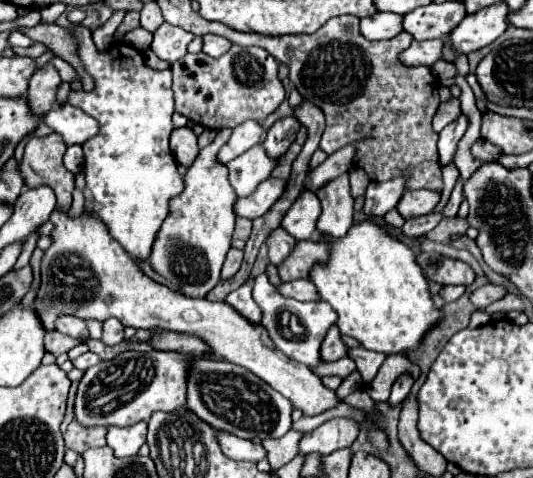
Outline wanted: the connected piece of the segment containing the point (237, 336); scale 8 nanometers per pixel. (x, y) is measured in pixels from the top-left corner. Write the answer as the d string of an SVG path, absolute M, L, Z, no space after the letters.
M54 211L50 219L56 225L52 231L54 243L44 253L42 285L32 305L46 331L54 329L58 315L68 313L80 319L98 321L116 317L122 325L134 329L158 327L176 333L192 333L204 339L218 359L242 365L272 385L306 417L320 415L342 403L336 391L324 387L320 377L310 367L302 363L298 365L280 353L262 325L244 321L244 317L236 315L236 309L232 309L226 301L214 303L208 299L192 299L144 275L132 257L128 257L128 253L122 249L122 245L110 237L106 225L96 215L70 219L66 213Z

